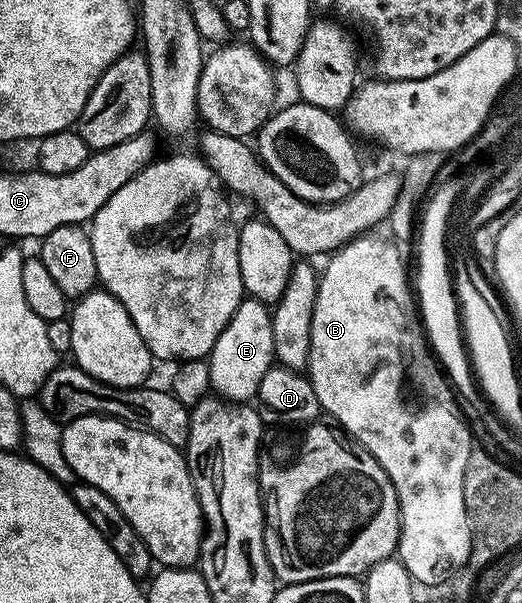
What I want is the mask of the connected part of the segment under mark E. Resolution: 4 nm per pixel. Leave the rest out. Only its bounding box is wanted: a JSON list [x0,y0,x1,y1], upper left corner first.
[210,296,274,403]

